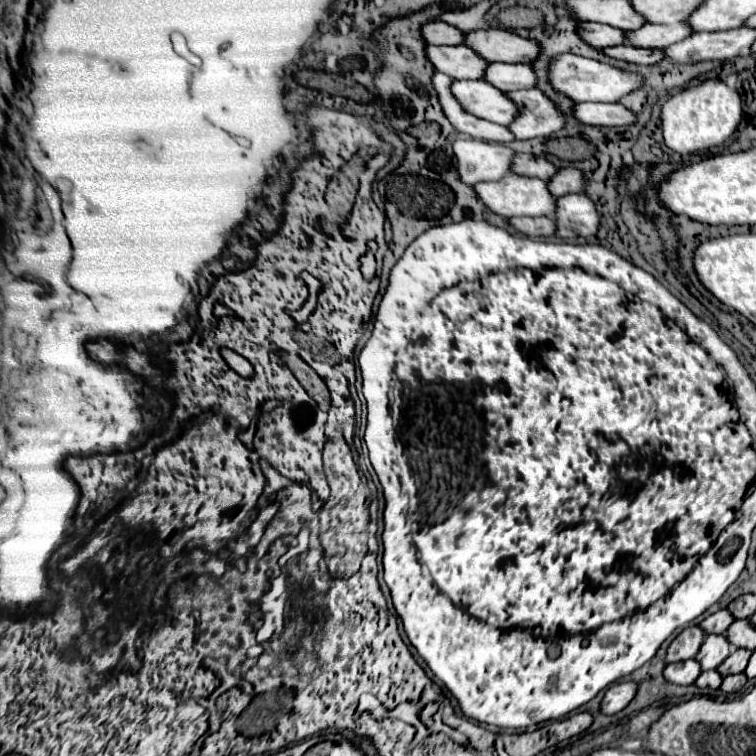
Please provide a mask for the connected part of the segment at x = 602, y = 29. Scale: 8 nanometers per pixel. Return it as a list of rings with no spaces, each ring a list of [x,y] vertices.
[[[579,23],[577,25],[577,35],[583,39],[585,45],[595,47],[595,49],[605,49],[605,47],[625,43],[621,29],[601,25],[601,23]]]

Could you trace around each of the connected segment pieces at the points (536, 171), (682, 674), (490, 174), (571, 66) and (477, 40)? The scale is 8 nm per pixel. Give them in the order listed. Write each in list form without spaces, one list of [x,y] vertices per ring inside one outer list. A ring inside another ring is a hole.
[[[519,153],[511,161],[511,171],[517,173],[517,175],[523,175],[523,177],[537,177],[537,179],[549,181],[557,169],[545,157],[535,157],[535,155]]]
[[[695,659],[671,663],[663,669],[663,677],[675,685],[691,685],[699,677],[699,673],[701,673],[701,669]]]
[[[457,139],[453,143],[453,153],[459,179],[469,187],[479,181],[501,179],[509,173],[509,157],[513,157],[509,147],[477,139]]]
[[[573,53],[555,55],[547,67],[547,73],[553,91],[569,97],[571,101],[617,101],[617,97],[623,97],[629,93],[629,89],[637,89],[637,85],[641,85],[641,77],[637,77],[637,73],[625,73],[621,69],[593,59],[577,57]]]
[[[473,29],[465,33],[463,45],[473,49],[481,59],[493,63],[531,63],[537,57],[535,41],[523,39],[503,29]]]

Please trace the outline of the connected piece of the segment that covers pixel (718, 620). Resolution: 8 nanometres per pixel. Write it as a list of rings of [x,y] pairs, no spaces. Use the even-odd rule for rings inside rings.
[[[721,609],[709,617],[705,617],[701,623],[699,623],[699,629],[705,633],[705,635],[711,635],[711,633],[725,633],[727,625],[733,623],[733,617],[729,617],[727,609]]]

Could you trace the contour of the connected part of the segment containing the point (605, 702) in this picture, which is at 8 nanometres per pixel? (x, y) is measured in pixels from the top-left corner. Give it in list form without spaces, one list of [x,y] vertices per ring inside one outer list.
[[[613,683],[601,699],[601,713],[603,715],[619,713],[623,707],[629,705],[635,693],[637,693],[637,683]]]

